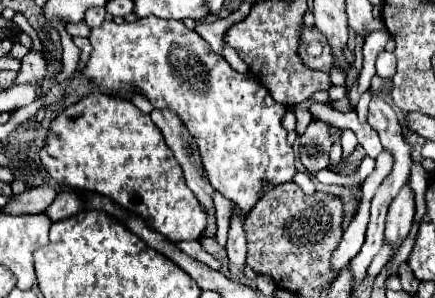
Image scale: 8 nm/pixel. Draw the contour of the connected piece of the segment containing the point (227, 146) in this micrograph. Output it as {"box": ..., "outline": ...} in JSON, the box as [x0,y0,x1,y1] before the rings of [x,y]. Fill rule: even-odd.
{"box":[83,16,295,282],"outline":[[[147,16],[137,22],[123,22],[123,24],[105,20],[99,28],[91,30],[89,40],[93,44],[93,52],[83,76],[91,78],[97,86],[111,92],[121,92],[121,90],[129,92],[133,86],[141,88],[147,100],[153,104],[153,108],[175,110],[183,120],[183,124],[189,128],[191,136],[197,140],[213,188],[221,192],[225,198],[233,200],[233,204],[237,206],[237,216],[231,220],[231,228],[229,228],[227,256],[233,274],[231,278],[235,282],[245,282],[241,270],[247,254],[245,228],[243,228],[245,218],[253,210],[253,206],[263,198],[267,184],[279,186],[283,182],[293,180],[295,176],[295,164],[293,164],[295,152],[287,142],[287,130],[281,126],[287,108],[283,104],[277,104],[269,96],[267,88],[259,84],[255,76],[239,74],[237,70],[233,70],[223,60],[223,56],[215,54],[211,46],[195,30],[187,30],[187,26],[179,20],[161,20],[155,16]]]}

